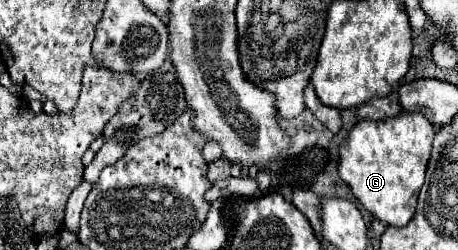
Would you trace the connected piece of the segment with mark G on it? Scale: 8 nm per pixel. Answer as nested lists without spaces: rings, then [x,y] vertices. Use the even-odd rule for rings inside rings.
[[[400,113],[394,119],[386,121],[372,121],[362,119],[358,121],[352,131],[348,133],[346,141],[340,145],[340,157],[338,157],[338,173],[344,179],[344,183],[350,185],[354,197],[384,225],[406,225],[414,211],[416,211],[416,199],[418,191],[424,183],[426,163],[430,159],[434,139],[434,125],[422,115],[422,113]]]

